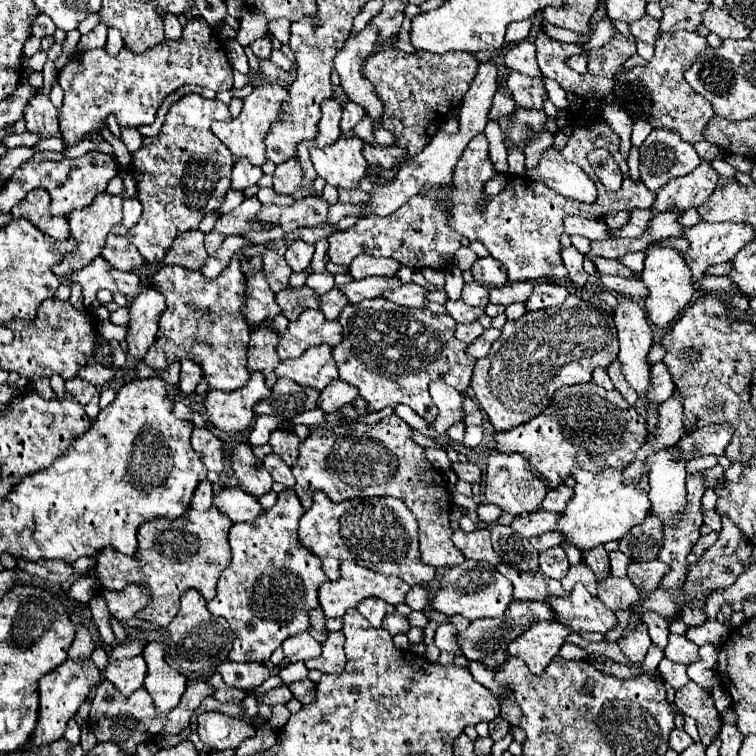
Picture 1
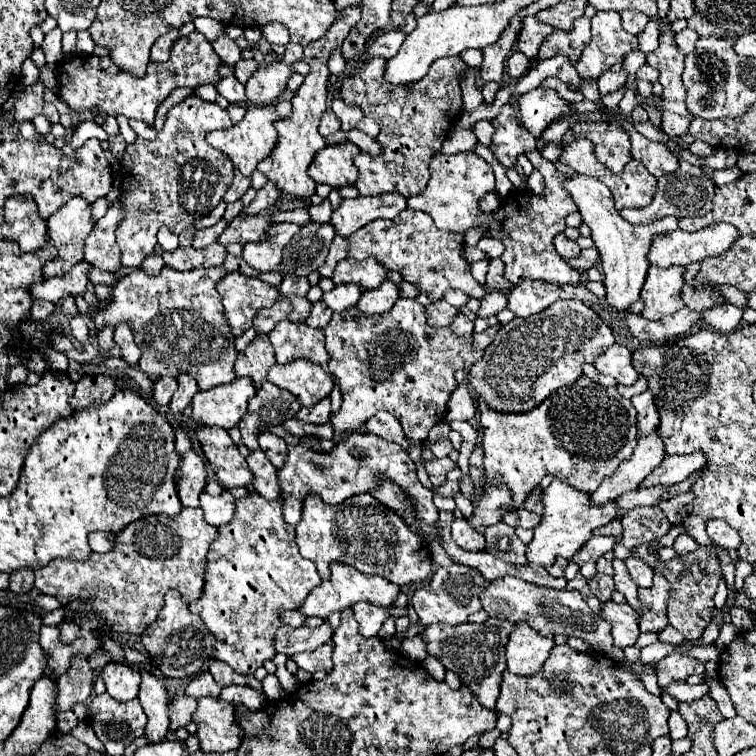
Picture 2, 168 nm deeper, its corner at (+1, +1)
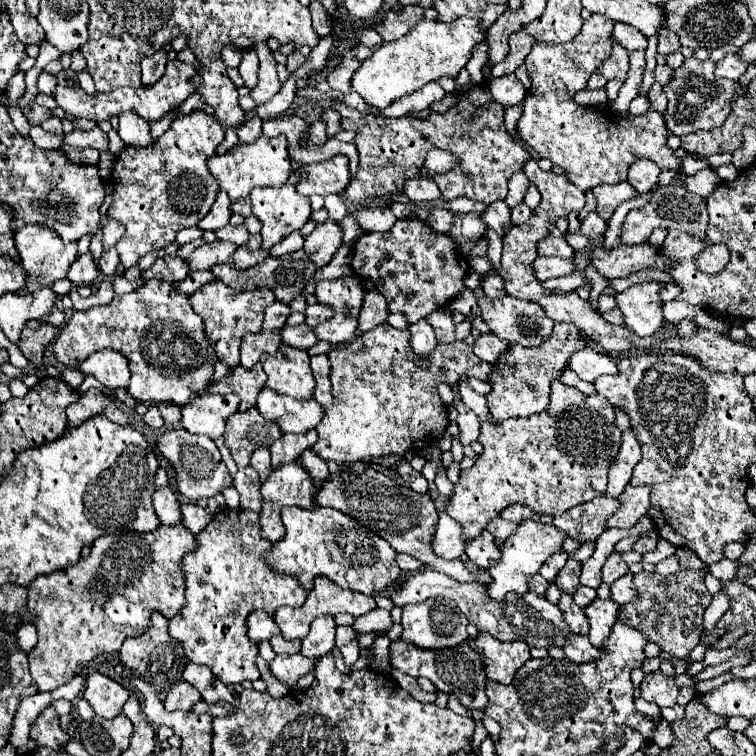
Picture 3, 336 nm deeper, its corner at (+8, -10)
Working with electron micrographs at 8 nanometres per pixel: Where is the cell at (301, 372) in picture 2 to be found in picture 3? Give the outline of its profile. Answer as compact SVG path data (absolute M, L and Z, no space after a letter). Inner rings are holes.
M267 386L261 390L255 408L263 418L273 420L283 434L309 432L319 424L323 416L323 408L313 398L299 402L291 396L277 396L277 392Z

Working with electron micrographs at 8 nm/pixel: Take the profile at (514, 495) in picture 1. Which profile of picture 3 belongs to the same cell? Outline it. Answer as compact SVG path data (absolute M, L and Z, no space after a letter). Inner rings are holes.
M441 510L433 540L435 556L445 560L455 560L461 558L463 550L465 550L465 540L461 540L461 526L451 516L445 516L445 512Z

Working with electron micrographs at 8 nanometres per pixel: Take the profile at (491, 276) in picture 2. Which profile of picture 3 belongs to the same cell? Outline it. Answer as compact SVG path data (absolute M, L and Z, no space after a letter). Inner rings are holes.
M487 274L483 278L483 292L489 296L489 298L501 298L505 296L505 286L503 286L503 278L499 274Z

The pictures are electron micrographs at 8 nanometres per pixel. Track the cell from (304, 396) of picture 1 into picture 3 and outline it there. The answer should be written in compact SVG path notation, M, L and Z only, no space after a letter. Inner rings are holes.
M249 408L247 412L229 416L223 438L237 468L241 470L249 466L251 454L257 448L271 448L271 444L281 438L281 430L273 424L273 420L265 420L257 408Z

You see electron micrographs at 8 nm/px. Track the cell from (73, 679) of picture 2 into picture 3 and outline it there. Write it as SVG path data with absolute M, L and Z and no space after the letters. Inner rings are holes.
M51 706L39 714L37 722L31 726L29 738L37 746L47 746L57 752L63 752L67 742L71 740L71 736L59 726L59 716L57 716L55 708L51 708Z

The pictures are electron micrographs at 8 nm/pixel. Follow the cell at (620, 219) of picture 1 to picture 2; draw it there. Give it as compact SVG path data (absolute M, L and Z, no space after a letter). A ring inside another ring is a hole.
M680 157L680 169L676 169L676 173L668 173L658 179L654 201L642 209L624 209L622 215L632 225L654 223L656 219L666 217L666 215L674 215L678 219L680 217L698 217L698 215L704 215L712 209L712 199L714 199L712 177L706 175L706 171L700 165L692 165Z

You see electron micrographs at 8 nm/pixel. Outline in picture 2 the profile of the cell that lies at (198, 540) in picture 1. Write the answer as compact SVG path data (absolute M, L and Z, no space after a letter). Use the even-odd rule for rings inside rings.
M182 507L182 511L174 517L170 515L150 515L140 521L134 521L126 529L122 529L116 535L116 547L110 553L92 553L88 561L72 561L72 559L54 559L50 565L36 569L36 589L40 589L46 595L58 597L62 603L62 609L66 609L66 619L76 621L82 625L80 637L72 645L64 645L58 641L58 629L56 627L42 627L40 629L40 645L48 653L48 675L60 677L60 673L66 671L70 665L70 657L76 653L92 655L96 649L100 649L98 639L100 637L118 637L122 633L142 635L158 617L160 609L164 607L164 595L168 589L178 589L182 597L192 603L198 601L204 593L204 579L206 579L206 555L210 545L216 541L218 529L208 525L204 519L204 511Z

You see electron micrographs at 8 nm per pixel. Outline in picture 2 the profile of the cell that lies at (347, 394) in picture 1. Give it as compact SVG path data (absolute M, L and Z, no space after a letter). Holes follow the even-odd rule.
M324 397L324 399L320 399L318 403L314 403L314 405L308 405L308 407L302 407L300 411L298 411L298 419L302 419L302 421L308 421L308 423L316 423L316 425L320 425L320 423L326 423L326 421L330 421L330 397Z

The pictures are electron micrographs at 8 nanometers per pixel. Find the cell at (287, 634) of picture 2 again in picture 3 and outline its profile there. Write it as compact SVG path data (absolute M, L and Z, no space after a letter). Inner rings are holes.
M319 616L313 620L311 632L301 642L301 654L307 658L321 658L335 646L335 618Z

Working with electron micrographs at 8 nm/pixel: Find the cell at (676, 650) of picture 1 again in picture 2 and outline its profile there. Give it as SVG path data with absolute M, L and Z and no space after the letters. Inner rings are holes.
M674 651L674 653L670 653L668 657L664 657L662 661L656 663L656 673L658 673L658 685L666 687L670 681L682 681L692 673L704 675L706 663Z

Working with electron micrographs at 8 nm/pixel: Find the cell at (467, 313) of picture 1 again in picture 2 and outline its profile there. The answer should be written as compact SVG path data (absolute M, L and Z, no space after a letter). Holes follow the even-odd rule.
M444 299L428 305L428 323L430 325L452 325L456 313L460 313L460 309L448 305Z

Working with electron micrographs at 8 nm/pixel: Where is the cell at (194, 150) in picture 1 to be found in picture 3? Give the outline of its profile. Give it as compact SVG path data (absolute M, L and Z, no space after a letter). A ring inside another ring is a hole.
M203 110L173 120L169 130L147 148L125 146L115 158L111 184L115 188L109 216L125 224L125 236L117 244L119 258L131 268L147 252L159 250L175 240L181 228L193 228L209 212L219 188L213 180L207 158L223 142L223 126Z

